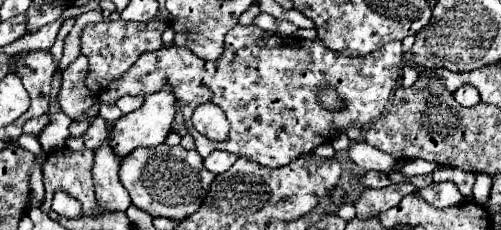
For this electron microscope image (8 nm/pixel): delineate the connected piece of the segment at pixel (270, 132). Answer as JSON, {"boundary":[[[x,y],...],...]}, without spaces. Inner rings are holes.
{"boundary":[[[238,24],[224,38],[224,56],[220,56],[220,60],[214,60],[214,62],[200,60],[194,52],[188,52],[188,48],[174,48],[174,46],[162,48],[158,52],[144,52],[144,56],[140,56],[138,62],[132,68],[128,68],[128,72],[124,72],[124,76],[120,76],[118,80],[112,80],[112,84],[100,94],[100,102],[102,104],[114,104],[120,96],[152,94],[152,92],[160,92],[162,86],[170,84],[170,88],[176,96],[176,102],[182,108],[186,128],[194,136],[196,152],[202,158],[206,158],[212,150],[226,150],[226,152],[232,152],[236,156],[254,160],[262,166],[280,168],[284,164],[290,164],[298,156],[312,152],[318,144],[332,142],[338,134],[346,132],[346,128],[350,124],[368,126],[368,124],[376,122],[386,108],[386,102],[392,94],[392,88],[396,86],[396,80],[400,76],[400,68],[402,68],[402,42],[386,44],[384,48],[380,48],[368,56],[348,58],[348,56],[340,56],[338,52],[324,48],[318,40],[296,40],[296,38],[278,36],[272,32],[270,32],[270,46],[268,46],[268,32],[266,30],[262,30],[254,24],[250,24],[250,26]],[[324,84],[332,86],[340,94],[340,98],[346,102],[344,110],[330,112],[330,110],[320,106],[318,92]],[[204,102],[212,102],[224,110],[228,122],[232,124],[228,140],[212,142],[212,140],[204,138],[198,130],[194,130],[190,116],[192,116],[194,108],[204,104]]]}

